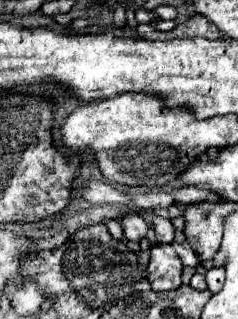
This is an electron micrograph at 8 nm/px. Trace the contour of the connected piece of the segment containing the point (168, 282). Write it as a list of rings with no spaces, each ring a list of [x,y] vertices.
[[[157,244],[151,250],[151,260],[147,268],[147,278],[153,290],[173,290],[181,286],[181,258],[173,252],[171,244]]]

